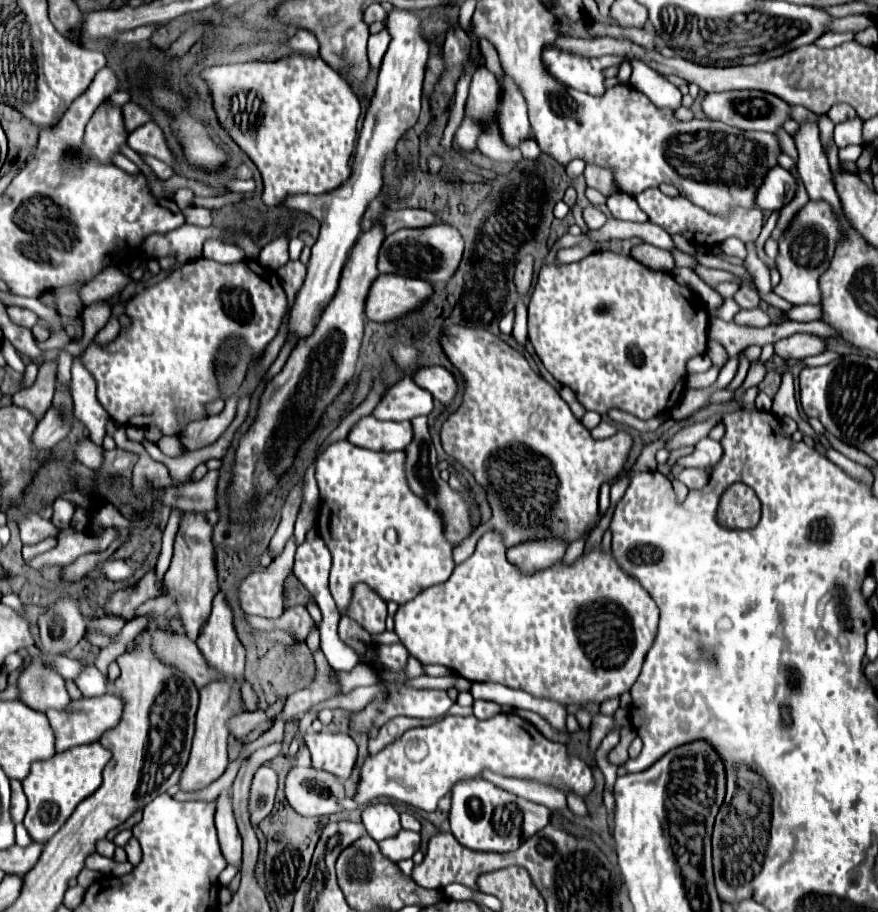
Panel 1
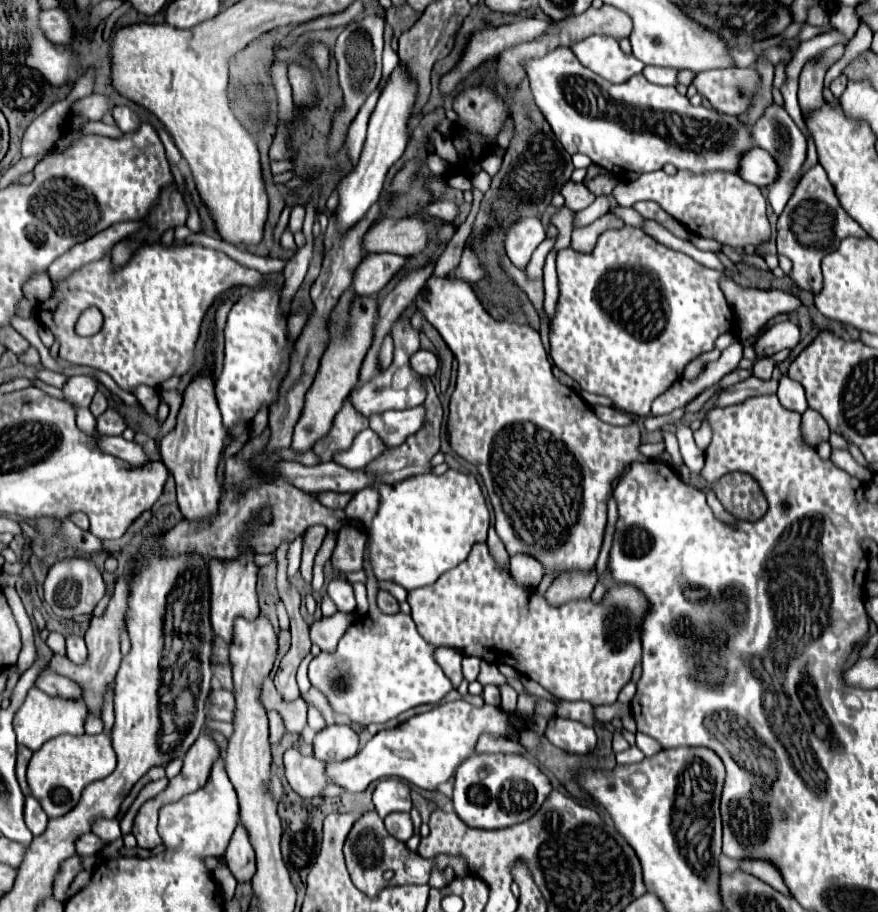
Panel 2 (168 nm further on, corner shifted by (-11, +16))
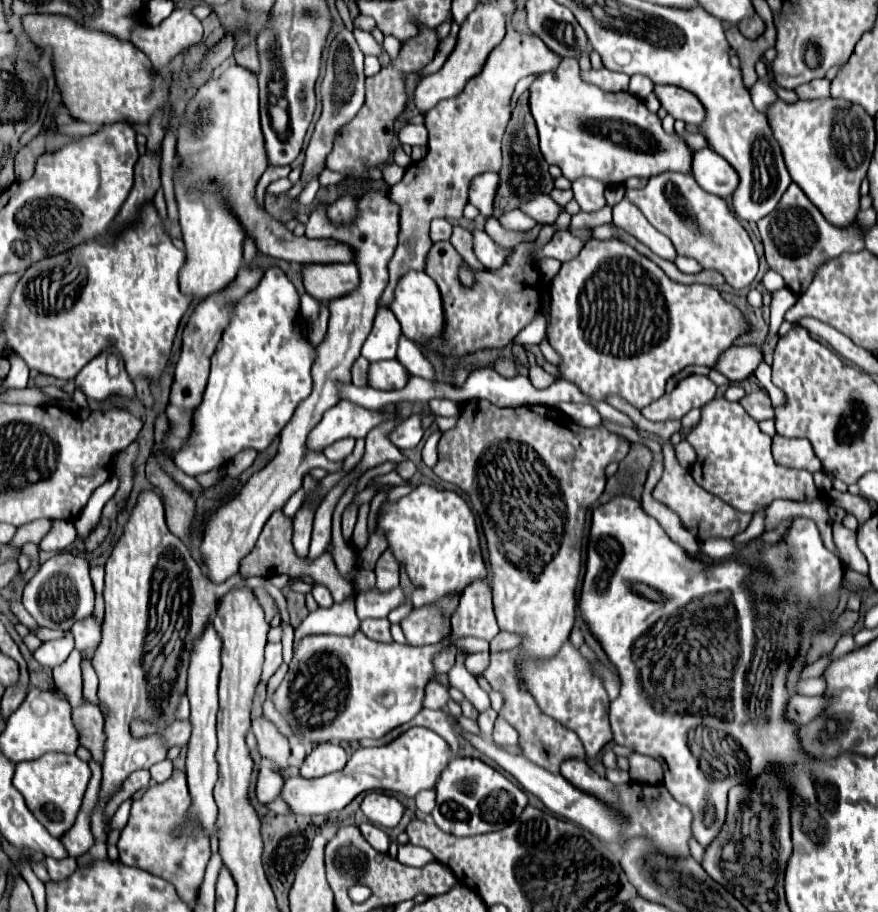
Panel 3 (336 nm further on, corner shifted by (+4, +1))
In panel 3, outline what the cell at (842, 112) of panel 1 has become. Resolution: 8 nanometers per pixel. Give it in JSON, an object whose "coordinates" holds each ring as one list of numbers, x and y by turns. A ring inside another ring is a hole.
{"coordinates":[[814,79,812,83,804,83,794,89,800,99,822,99,830,97,830,81,828,79]]}

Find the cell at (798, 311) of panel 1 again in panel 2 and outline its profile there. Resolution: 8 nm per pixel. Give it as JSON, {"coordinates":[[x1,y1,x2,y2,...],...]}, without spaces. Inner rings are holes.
{"coordinates":[[723,276,719,286,735,312,735,334,739,340,757,336,775,316,795,312,803,306,801,300,789,292,743,288,731,276]]}

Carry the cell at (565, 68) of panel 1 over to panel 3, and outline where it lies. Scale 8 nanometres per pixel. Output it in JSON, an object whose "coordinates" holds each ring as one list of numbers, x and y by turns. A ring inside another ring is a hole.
{"coordinates":[[590,69,588,73,582,73,582,79,588,83,594,83,596,87,604,91,626,91,630,77,624,73,612,73,608,69]]}

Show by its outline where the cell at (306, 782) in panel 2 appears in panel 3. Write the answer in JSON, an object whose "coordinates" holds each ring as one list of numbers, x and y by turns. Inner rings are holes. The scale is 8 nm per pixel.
{"coordinates":[[262,765,258,771,258,781,256,781,256,799,260,803,268,803,280,797,282,783,284,783,284,777,278,771]]}

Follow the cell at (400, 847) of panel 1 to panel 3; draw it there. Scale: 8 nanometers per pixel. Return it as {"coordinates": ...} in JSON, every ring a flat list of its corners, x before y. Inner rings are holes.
{"coordinates":[[360,823,358,829,360,829,360,833,364,835,364,839,366,839,376,851,382,851,382,853,388,851,390,839,388,839,388,835,386,835,382,829,378,829,378,827,372,825,372,823]]}

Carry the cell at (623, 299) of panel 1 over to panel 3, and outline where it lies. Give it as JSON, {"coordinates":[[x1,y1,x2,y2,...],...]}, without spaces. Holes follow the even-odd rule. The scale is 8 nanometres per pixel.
{"coordinates":[[590,239,576,259,562,263,560,273,552,279,550,295,550,345,562,355,562,379,576,383,582,393,596,401,604,401,606,395,618,393,636,409,642,409,662,397,666,381,686,365,712,367,718,355,728,349,734,339,752,331,744,313,724,301,714,287,676,283,654,261,618,239]]}

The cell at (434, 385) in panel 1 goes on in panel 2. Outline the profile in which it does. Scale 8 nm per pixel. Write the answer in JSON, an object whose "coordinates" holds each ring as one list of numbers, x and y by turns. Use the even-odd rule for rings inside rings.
{"coordinates":[[419,350,411,356,411,366,423,376,433,376,439,370,439,358,429,350]]}

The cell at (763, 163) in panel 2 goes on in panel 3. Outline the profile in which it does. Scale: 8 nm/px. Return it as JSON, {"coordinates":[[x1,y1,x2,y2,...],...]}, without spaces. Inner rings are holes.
{"coordinates":[[708,147,692,153,692,177,704,191,718,197,730,197,738,185,732,165]]}

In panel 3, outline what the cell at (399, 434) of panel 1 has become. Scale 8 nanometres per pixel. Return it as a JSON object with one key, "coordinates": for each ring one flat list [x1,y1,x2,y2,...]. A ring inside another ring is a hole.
{"coordinates":[[420,411,414,413,412,417,408,417,406,421,402,421,392,433,390,433,390,441,398,447,398,449,412,449,420,443,424,429,422,429,422,417,424,415,432,415,432,411]]}

